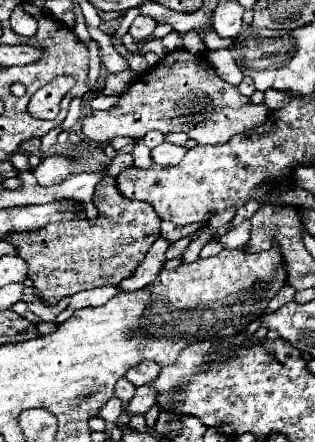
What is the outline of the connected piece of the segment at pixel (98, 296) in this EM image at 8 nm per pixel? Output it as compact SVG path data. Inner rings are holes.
M97 287L97 289L89 289L89 291L83 291L81 295L73 295L67 309L55 319L55 323L63 323L65 319L71 317L71 313L75 309L81 309L81 307L97 307L97 305L103 305L107 303L113 295L117 295L119 289L117 287Z

